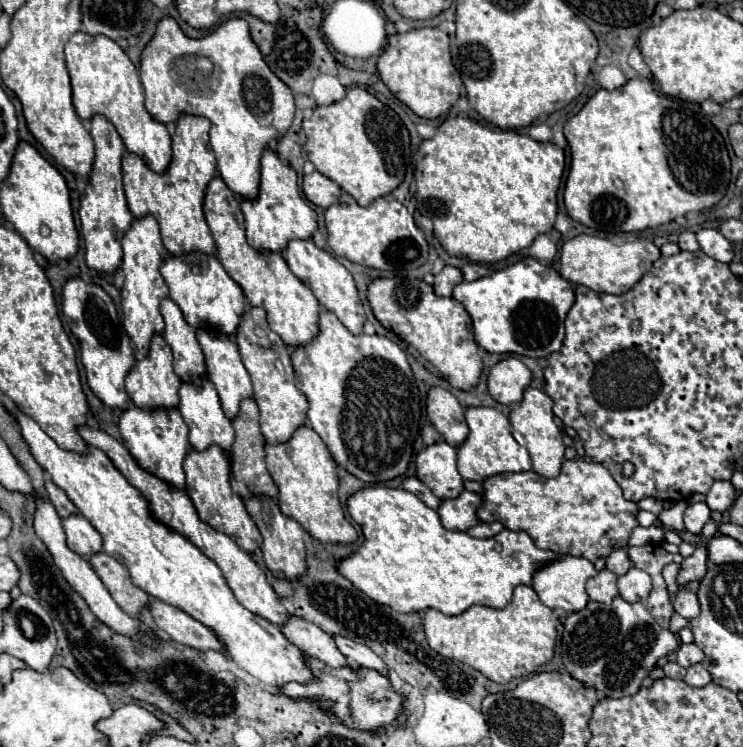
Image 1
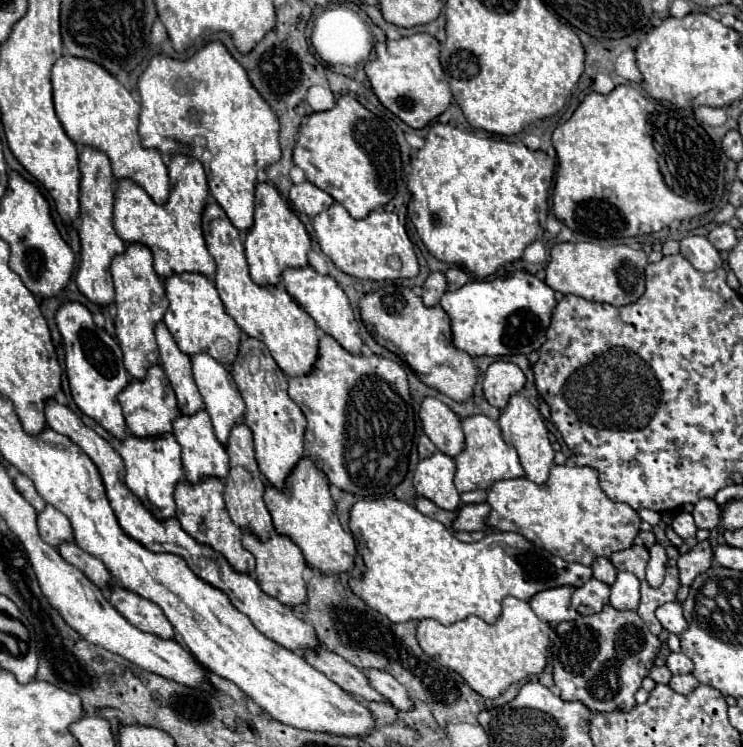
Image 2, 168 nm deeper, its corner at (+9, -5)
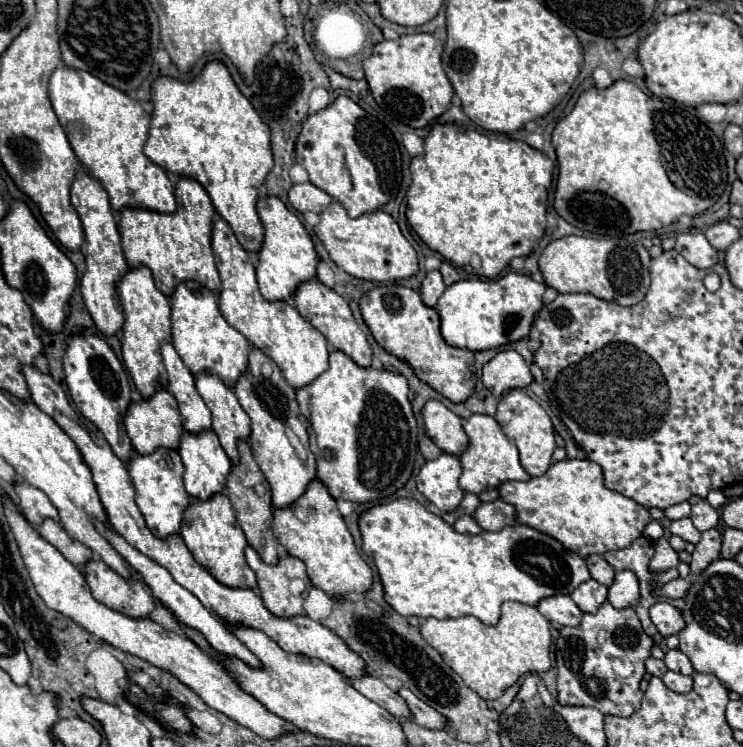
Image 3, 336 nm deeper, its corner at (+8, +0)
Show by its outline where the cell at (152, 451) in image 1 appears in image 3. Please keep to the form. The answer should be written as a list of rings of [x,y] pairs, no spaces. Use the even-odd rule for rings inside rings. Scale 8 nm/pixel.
[[[156,449],[152,455],[140,455],[132,453],[128,473],[132,477],[134,489],[136,489],[136,503],[146,519],[146,527],[154,533],[158,539],[166,539],[170,535],[176,535],[180,531],[180,523],[184,517],[186,507],[190,505],[190,495],[184,489],[182,473],[184,465],[180,461],[178,451],[172,449]]]

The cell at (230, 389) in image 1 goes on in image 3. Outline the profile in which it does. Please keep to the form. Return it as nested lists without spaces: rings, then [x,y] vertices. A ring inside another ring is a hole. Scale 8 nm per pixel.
[[[202,373],[196,377],[196,389],[212,413],[212,429],[228,453],[232,465],[238,463],[238,443],[250,437],[250,417],[240,407],[234,391],[216,375]]]

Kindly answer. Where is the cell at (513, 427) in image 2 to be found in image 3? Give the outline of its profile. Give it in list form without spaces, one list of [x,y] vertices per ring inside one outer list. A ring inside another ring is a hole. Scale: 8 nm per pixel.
[[[512,389],[506,395],[502,395],[502,399],[498,403],[496,421],[502,427],[504,435],[516,443],[524,471],[530,473],[532,477],[544,475],[552,463],[552,453],[556,449],[555,430],[548,413],[532,397],[528,397],[524,391]]]

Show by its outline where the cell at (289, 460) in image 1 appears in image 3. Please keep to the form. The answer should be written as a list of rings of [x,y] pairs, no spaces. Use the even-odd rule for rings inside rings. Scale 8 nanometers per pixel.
[[[318,479],[308,485],[306,493],[296,503],[286,509],[274,509],[272,531],[286,547],[288,555],[304,561],[312,585],[328,597],[338,599],[352,593],[366,593],[372,587],[374,573],[358,553],[336,501]]]

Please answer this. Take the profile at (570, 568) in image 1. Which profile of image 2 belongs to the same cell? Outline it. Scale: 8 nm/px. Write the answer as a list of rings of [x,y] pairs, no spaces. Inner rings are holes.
[[[557,586],[557,588],[547,588],[543,592],[537,592],[529,604],[533,612],[549,622],[549,624],[559,624],[563,620],[575,620],[577,612],[571,610],[571,594],[575,586]]]

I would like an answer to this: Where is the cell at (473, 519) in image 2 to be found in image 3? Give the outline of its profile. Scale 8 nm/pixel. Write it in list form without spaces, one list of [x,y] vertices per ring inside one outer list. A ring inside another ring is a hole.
[[[496,499],[492,503],[482,503],[472,517],[486,531],[500,531],[502,527],[516,523],[516,509],[510,503]]]

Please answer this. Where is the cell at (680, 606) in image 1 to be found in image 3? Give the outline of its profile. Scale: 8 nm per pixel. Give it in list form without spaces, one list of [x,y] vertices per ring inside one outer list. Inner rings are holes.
[[[670,603],[652,605],[650,619],[652,619],[652,623],[656,625],[656,629],[658,629],[658,633],[662,637],[678,635],[684,629],[684,625],[686,625],[684,619],[682,619],[682,613],[676,607],[672,607]]]

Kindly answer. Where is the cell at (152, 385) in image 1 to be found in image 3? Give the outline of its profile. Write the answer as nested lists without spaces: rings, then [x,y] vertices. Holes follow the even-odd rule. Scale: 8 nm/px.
[[[158,389],[150,399],[132,403],[124,417],[124,427],[126,427],[126,433],[128,433],[136,453],[152,453],[152,449],[160,449],[160,447],[178,449],[180,433],[184,433],[178,403],[176,403],[174,395],[164,389]]]

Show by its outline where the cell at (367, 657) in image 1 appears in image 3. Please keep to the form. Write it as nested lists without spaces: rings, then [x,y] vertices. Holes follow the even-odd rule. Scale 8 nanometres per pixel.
[[[402,689],[400,697],[406,699],[410,711],[412,711],[412,721],[426,727],[426,729],[448,729],[448,719],[438,713],[436,709],[432,709],[430,705],[426,705],[424,701],[420,701],[410,689]]]

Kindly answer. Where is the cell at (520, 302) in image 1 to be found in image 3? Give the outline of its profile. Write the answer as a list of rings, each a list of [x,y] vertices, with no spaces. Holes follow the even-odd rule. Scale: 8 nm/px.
[[[510,271],[508,275],[504,275],[500,279],[462,279],[462,281],[456,281],[454,285],[450,285],[444,291],[444,295],[440,297],[438,307],[436,307],[436,311],[440,315],[440,333],[448,345],[460,347],[460,349],[470,349],[470,351],[494,349],[494,347],[500,347],[506,343],[514,343],[522,337],[528,337],[534,315],[542,307],[544,289],[546,289],[544,283],[536,283],[532,277],[522,275],[522,273],[514,273],[514,271]]]

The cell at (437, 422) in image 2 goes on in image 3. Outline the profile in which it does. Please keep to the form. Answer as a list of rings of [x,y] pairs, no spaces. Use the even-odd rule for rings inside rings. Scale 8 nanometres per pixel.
[[[428,401],[422,409],[426,435],[444,451],[452,455],[464,453],[468,437],[462,429],[462,419],[440,401]]]

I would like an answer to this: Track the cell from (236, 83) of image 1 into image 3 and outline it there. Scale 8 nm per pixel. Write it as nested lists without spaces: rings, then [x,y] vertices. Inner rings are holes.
[[[210,61],[192,83],[158,77],[152,87],[154,113],[144,155],[164,171],[198,181],[212,199],[216,213],[232,227],[246,251],[258,253],[264,227],[256,211],[260,185],[274,165],[270,129],[238,91],[228,69]]]

